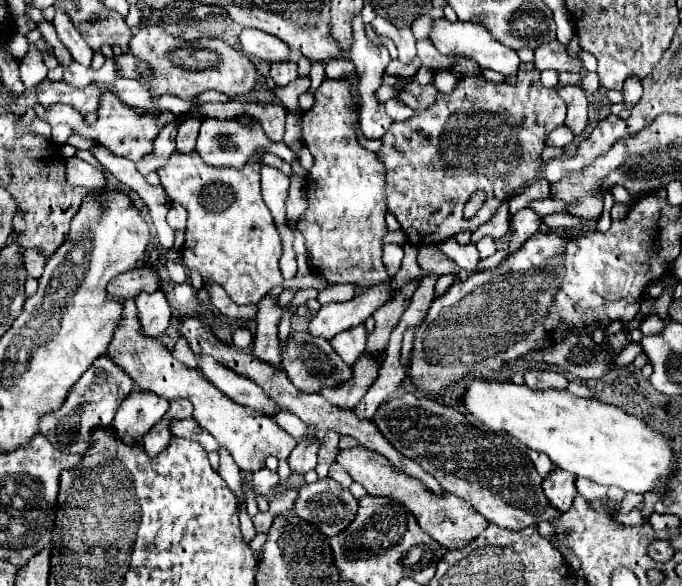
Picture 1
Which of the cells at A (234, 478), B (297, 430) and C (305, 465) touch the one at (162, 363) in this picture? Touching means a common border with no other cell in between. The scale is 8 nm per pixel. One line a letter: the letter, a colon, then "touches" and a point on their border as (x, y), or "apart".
A: touches (233, 460)
B: touches (283, 429)
C: touches (292, 450)

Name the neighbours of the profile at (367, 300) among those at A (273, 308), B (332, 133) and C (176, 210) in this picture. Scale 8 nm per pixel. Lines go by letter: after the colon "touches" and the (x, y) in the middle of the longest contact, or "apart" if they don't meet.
A: apart
B: touches (374, 284)
C: apart

